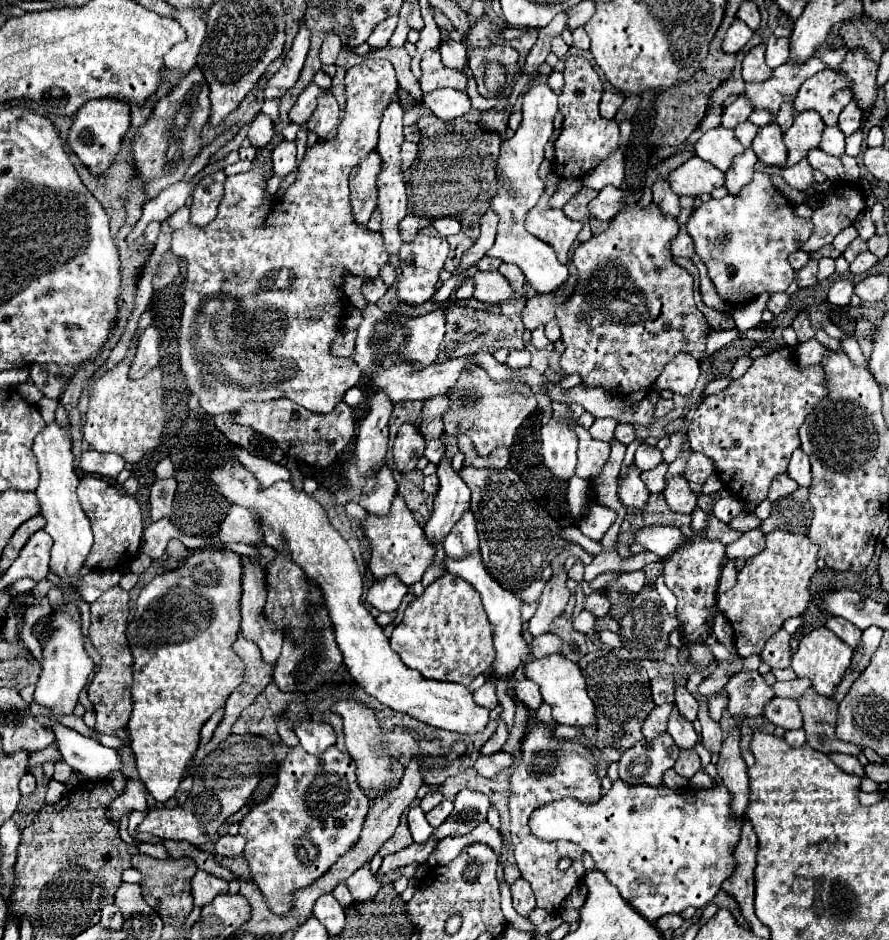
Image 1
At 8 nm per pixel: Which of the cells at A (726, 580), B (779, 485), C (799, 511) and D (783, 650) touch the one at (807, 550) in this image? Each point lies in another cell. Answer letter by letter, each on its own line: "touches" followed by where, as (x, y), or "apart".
A: touches (732, 586)
B: apart
C: touches (786, 531)
D: touches (768, 638)

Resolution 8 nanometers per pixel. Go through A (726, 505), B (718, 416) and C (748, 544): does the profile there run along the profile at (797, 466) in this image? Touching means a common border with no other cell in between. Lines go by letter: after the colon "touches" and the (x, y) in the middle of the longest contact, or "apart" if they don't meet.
A: apart
B: touches (790, 458)
C: apart

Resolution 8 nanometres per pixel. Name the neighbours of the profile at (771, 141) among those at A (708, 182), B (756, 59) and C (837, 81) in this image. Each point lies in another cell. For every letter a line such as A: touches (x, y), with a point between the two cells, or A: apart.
A: apart
B: apart
C: apart

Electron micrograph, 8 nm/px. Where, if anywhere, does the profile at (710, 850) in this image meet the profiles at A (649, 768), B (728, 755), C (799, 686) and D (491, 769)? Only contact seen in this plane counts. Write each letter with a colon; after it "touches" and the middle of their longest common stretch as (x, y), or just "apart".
A: touches (640, 782)
B: touches (729, 802)
C: apart
D: apart

